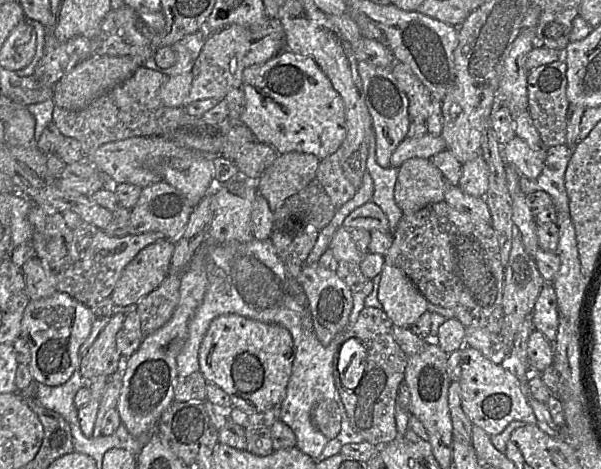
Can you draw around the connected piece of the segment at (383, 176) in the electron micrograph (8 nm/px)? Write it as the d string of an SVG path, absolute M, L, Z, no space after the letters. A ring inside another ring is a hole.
M372 135L366 162L366 172L370 174L374 185L371 201L377 204L387 216L390 228L389 231L392 233L404 214L396 204L394 198L398 168L380 167L377 163L375 153L376 137Z

